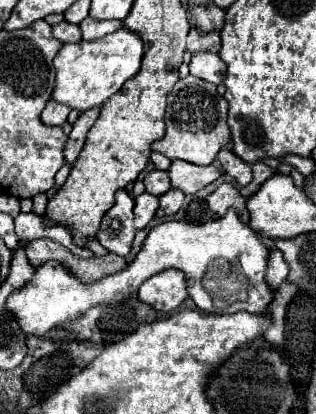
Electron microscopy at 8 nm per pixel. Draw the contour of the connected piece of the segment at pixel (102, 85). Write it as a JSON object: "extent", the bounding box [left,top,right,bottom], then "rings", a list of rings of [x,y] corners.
{"extent":[52,27,144,111],"rings":[[[120,27],[112,35],[104,35],[94,41],[80,41],[64,45],[56,59],[56,87],[52,97],[60,103],[68,103],[78,111],[102,105],[108,97],[120,91],[120,87],[140,71],[144,55],[144,41],[138,33]]]}

